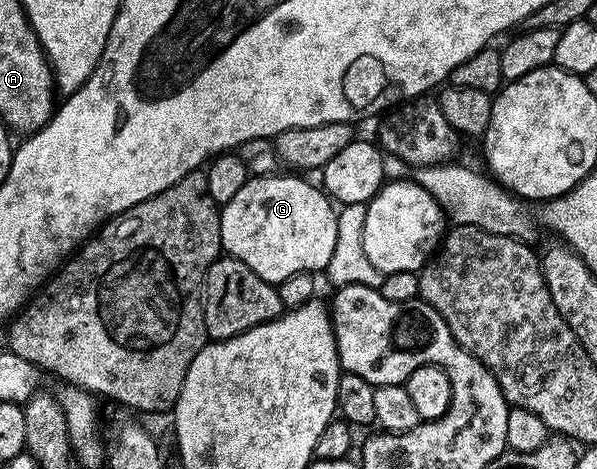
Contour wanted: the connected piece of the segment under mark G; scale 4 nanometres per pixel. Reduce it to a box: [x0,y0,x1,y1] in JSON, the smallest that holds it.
[220,175,340,287]

